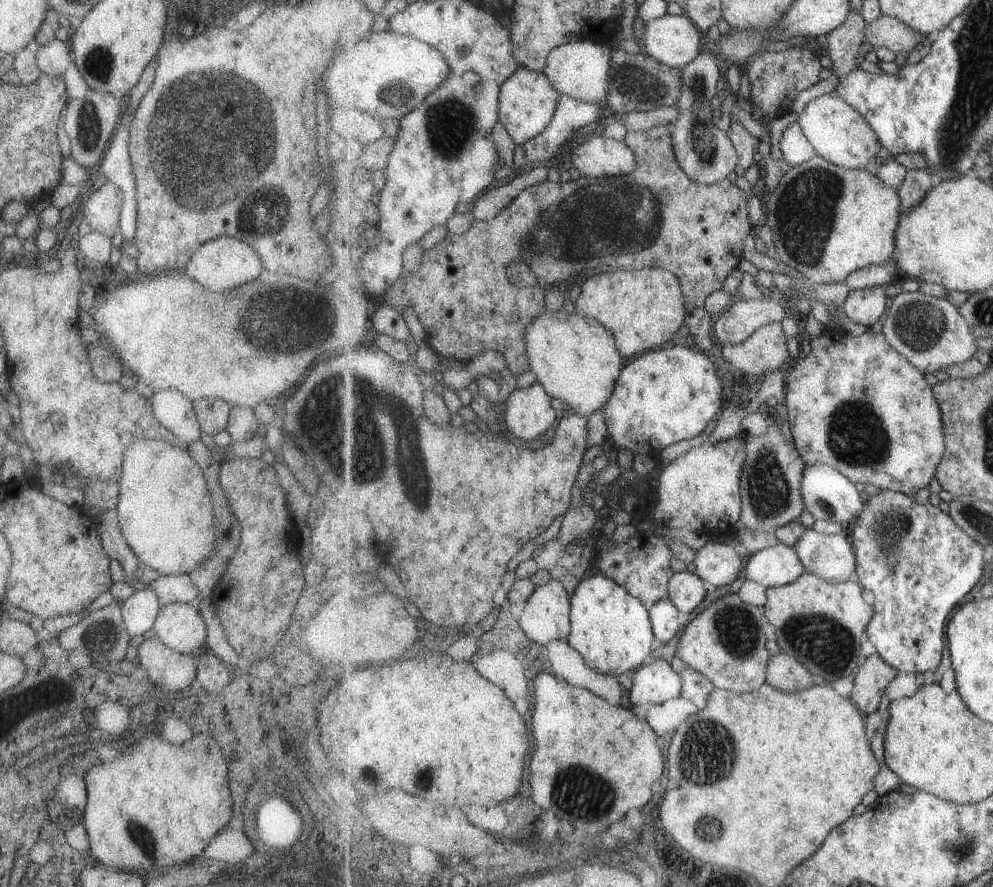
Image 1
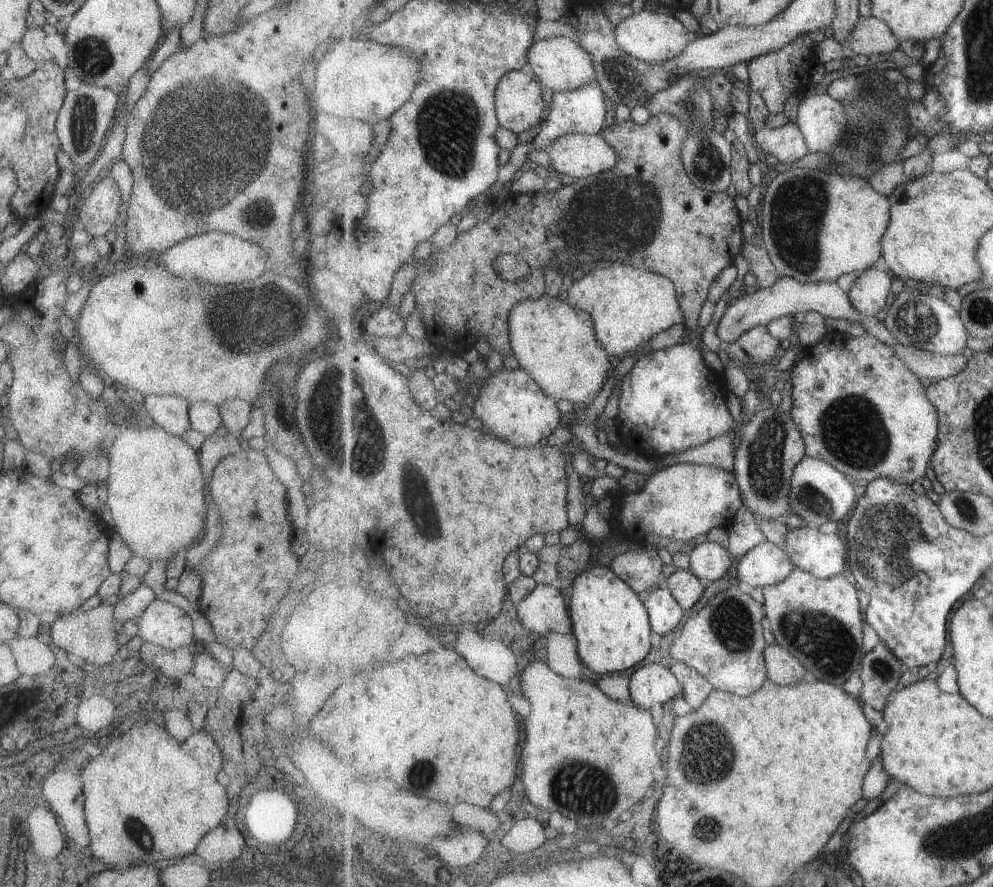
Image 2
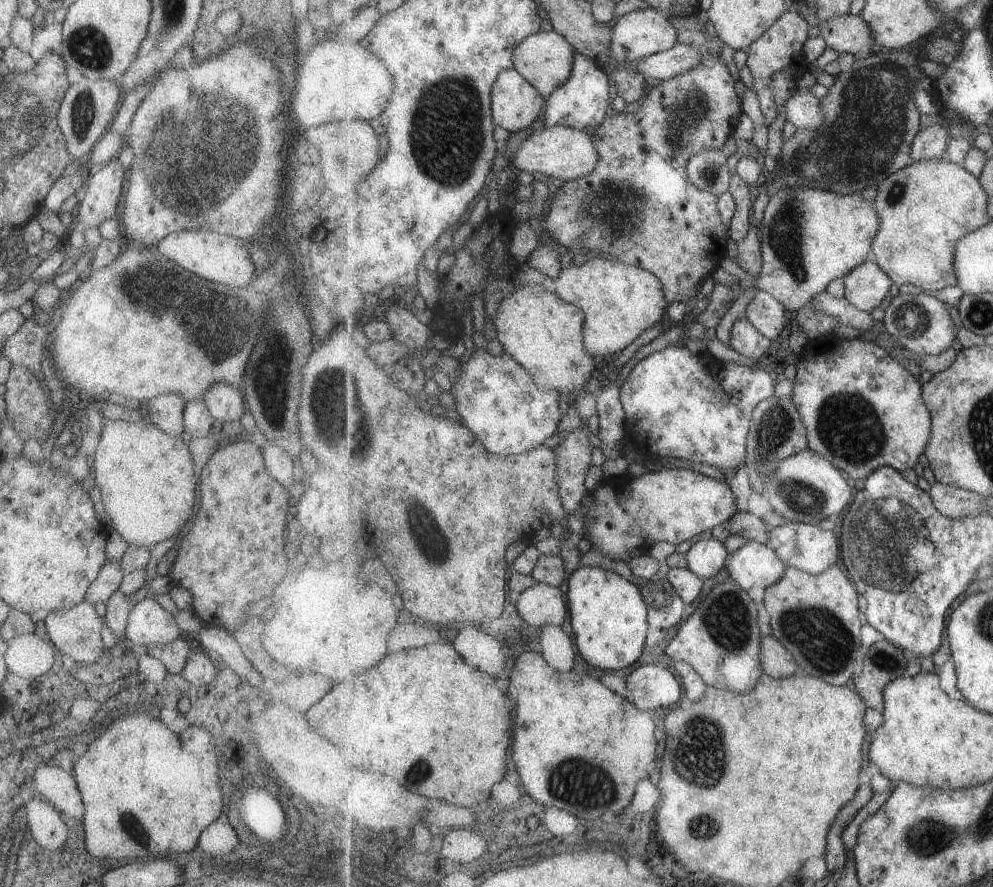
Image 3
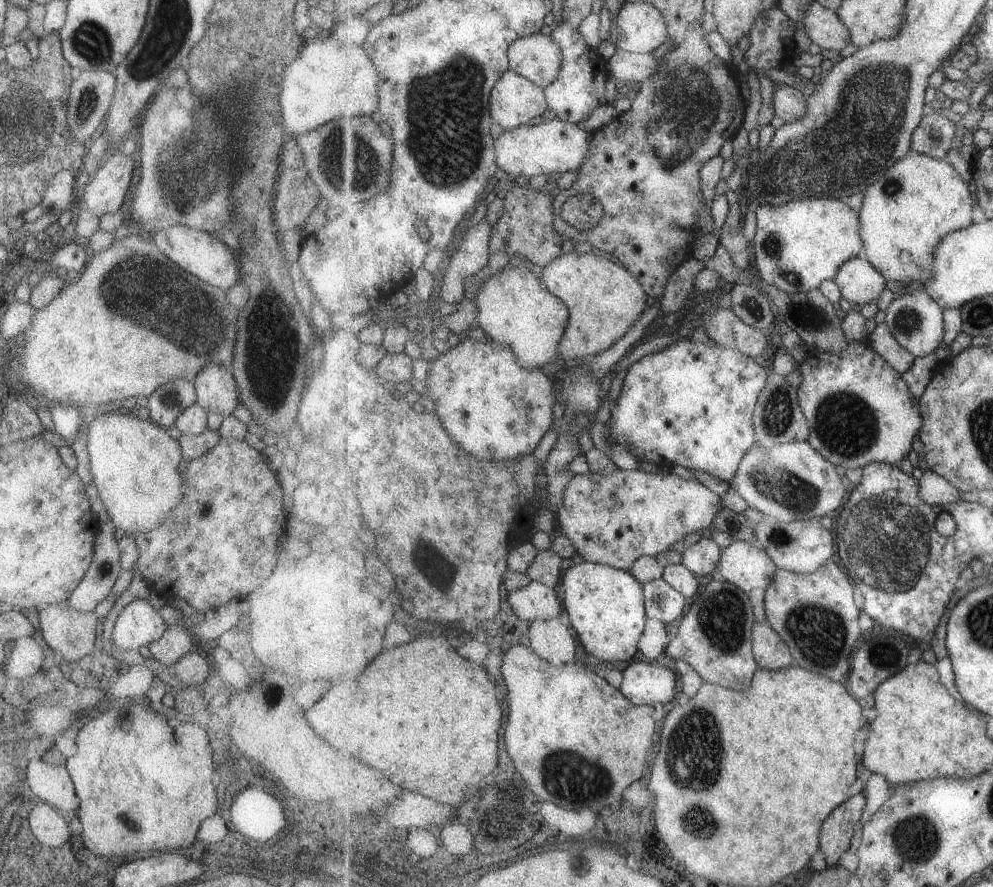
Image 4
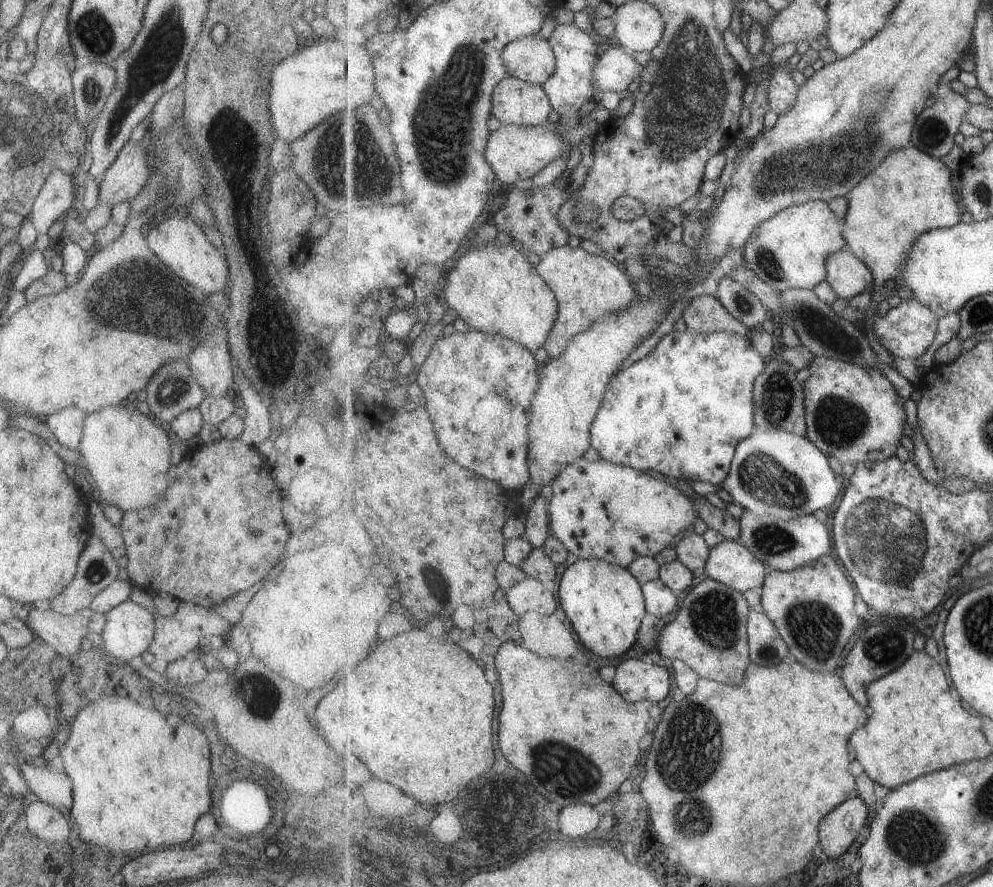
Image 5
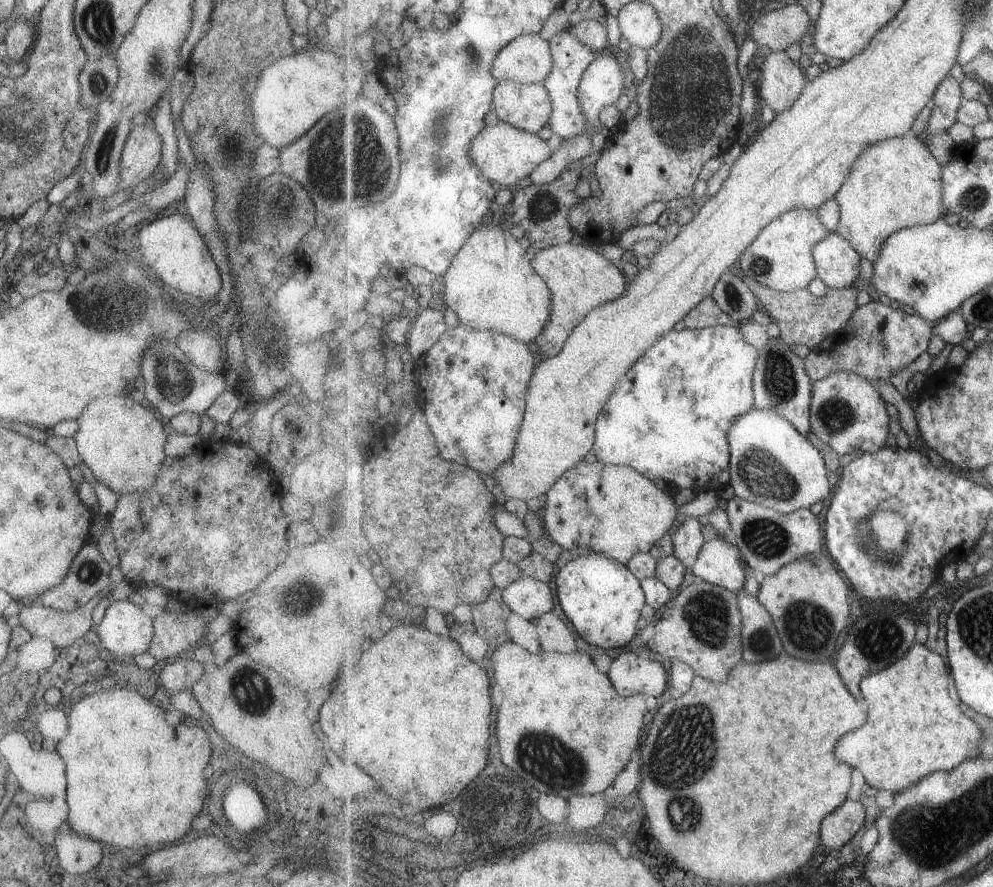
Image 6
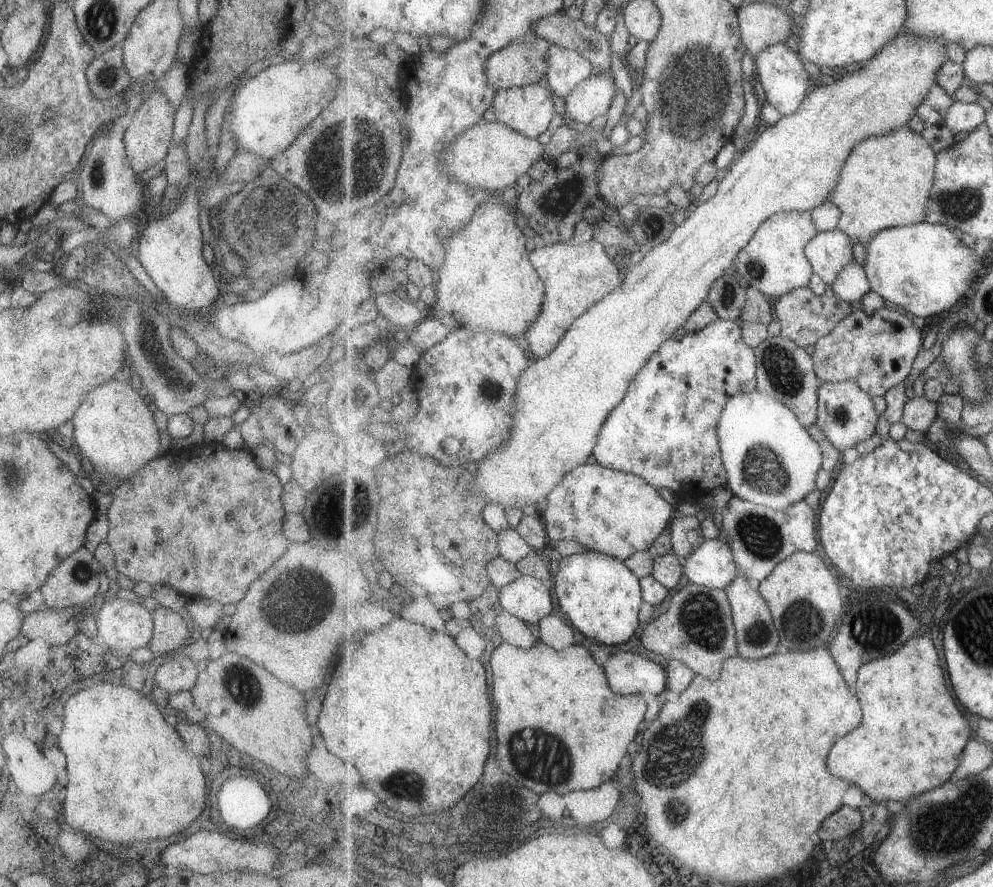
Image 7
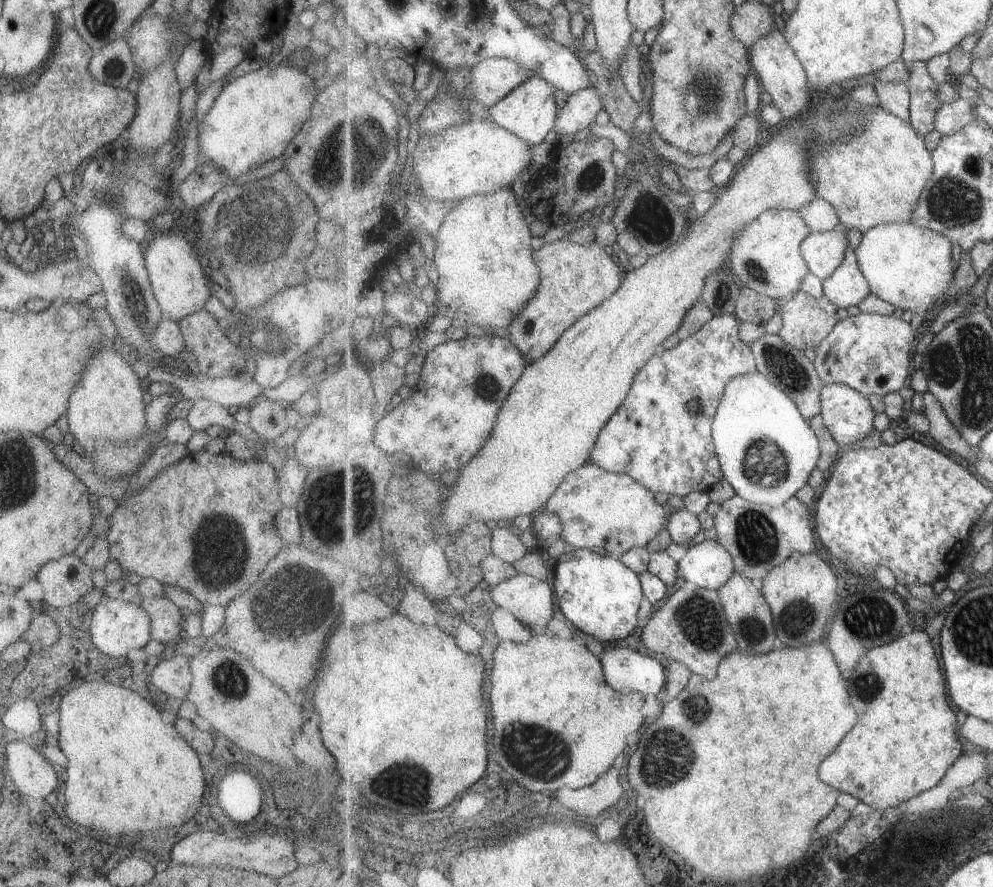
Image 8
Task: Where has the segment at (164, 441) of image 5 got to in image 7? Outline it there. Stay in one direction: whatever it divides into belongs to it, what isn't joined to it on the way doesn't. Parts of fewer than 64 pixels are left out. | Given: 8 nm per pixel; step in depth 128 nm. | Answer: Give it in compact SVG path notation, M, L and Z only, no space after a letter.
M109 380L103 382L93 390L83 396L80 405L73 413L70 420L73 424L72 440L75 441L80 454L85 456L92 464L93 468L99 472L101 478L112 480L112 484L117 484L119 480L125 482L129 480L137 470L150 460L157 457L161 451L159 427L153 422L152 409L143 401L143 391L137 391L133 386L123 382L123 380Z

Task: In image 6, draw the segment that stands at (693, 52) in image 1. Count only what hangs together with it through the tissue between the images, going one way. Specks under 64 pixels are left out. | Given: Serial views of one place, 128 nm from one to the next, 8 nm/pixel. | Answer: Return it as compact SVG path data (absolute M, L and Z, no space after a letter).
M628 2L617 19L621 36L639 48L648 50L662 37L662 18L658 10L648 2Z

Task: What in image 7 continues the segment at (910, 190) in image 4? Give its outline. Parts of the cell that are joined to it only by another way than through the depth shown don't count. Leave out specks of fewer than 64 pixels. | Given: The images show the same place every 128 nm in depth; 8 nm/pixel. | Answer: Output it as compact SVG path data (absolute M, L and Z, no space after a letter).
M905 126L891 134L866 138L847 158L839 186L829 197L841 210L838 228L866 247L882 230L925 222L935 186L938 156L922 133Z

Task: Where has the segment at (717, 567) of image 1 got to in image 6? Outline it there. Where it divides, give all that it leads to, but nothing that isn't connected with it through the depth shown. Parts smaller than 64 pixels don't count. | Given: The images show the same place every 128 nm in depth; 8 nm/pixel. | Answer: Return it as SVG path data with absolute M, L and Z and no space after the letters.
M695 517L682 518L674 534L674 555L687 567L696 563L706 538L703 527Z

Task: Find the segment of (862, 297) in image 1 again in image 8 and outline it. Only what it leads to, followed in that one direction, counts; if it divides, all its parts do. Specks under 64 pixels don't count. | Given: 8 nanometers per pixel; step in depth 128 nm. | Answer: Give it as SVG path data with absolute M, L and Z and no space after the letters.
M839 228L827 232L813 231L802 242L802 255L810 266L810 272L824 281L843 264L847 246L849 238Z

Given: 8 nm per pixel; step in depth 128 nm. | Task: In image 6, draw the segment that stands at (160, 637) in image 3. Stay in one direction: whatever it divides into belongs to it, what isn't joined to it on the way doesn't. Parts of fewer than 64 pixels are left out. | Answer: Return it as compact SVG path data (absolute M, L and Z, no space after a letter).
M128 599L110 603L97 625L100 650L136 656L148 650L152 619Z

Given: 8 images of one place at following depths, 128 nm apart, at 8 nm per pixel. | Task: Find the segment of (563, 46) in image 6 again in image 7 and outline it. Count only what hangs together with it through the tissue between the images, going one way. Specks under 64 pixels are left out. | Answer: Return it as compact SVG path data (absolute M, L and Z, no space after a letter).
M551 45L547 59L549 70L546 85L559 98L569 97L580 82L596 72L594 63L579 51L561 45Z

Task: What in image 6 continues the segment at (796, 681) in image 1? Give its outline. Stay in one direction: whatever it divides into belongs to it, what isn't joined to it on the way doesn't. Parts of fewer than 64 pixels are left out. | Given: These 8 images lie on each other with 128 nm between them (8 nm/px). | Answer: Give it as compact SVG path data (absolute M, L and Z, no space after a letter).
M738 590L739 610L743 618L743 659L747 662L769 662L783 652L778 626L759 597Z

